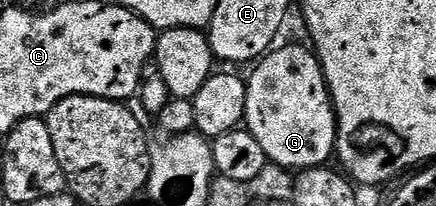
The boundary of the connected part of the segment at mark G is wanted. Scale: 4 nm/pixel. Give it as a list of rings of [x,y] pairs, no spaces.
[[[292,43],[289,47],[279,47],[263,56],[251,68],[252,76],[247,76],[246,130],[254,137],[254,141],[258,141],[258,145],[262,145],[262,153],[266,153],[269,164],[285,167],[292,173],[325,166],[329,162],[328,158],[333,158],[336,149],[336,108],[332,105],[332,95],[328,92],[328,82],[320,59],[308,45],[299,47]]]

